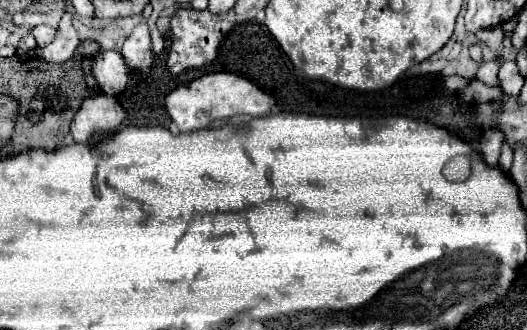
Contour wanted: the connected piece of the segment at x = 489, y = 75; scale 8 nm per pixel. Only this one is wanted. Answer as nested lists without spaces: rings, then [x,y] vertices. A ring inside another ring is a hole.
[[[497,61],[484,63],[478,69],[478,72],[476,73],[476,78],[491,87],[498,86],[497,74],[499,68],[500,63]]]

